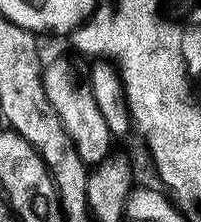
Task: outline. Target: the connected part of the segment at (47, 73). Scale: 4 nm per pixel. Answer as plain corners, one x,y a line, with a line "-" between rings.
54,60
45,65
42,73
45,93
48,100
52,102
52,108
60,118
64,130
68,130
68,138
76,146
76,154
88,166
101,166
107,163
106,155
110,152
112,137
104,117
93,97
89,83
78,81
78,72
70,60

